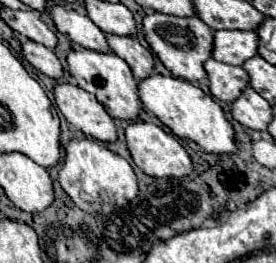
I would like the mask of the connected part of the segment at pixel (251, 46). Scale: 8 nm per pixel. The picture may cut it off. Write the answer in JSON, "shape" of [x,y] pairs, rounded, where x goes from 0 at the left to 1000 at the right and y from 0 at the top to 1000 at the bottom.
{"shape":[[[786,114],[772,221],[815,243],[873,251],[888,228],[931,205],[938,137],[931,122],[873,122],[873,114]]]}

